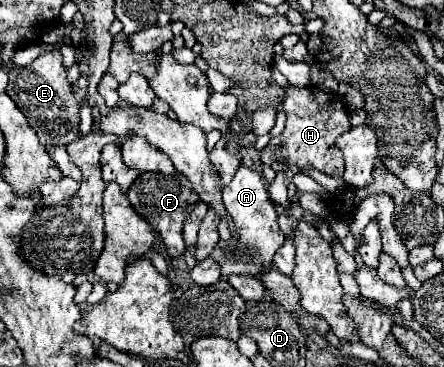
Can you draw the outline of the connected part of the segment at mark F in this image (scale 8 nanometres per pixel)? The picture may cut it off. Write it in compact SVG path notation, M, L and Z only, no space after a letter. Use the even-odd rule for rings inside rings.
M141 172L139 178L133 182L133 186L127 192L129 202L133 204L135 212L153 226L157 232L159 240L163 242L167 256L179 258L185 252L185 240L183 240L183 224L193 212L193 208L199 202L199 194L193 190L191 182L183 178L183 174L175 176L165 176L165 174L151 174L151 172Z

